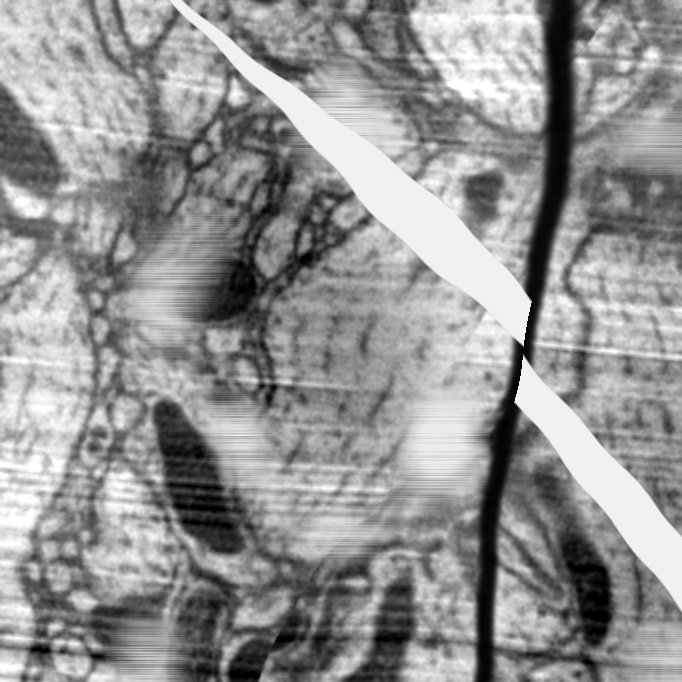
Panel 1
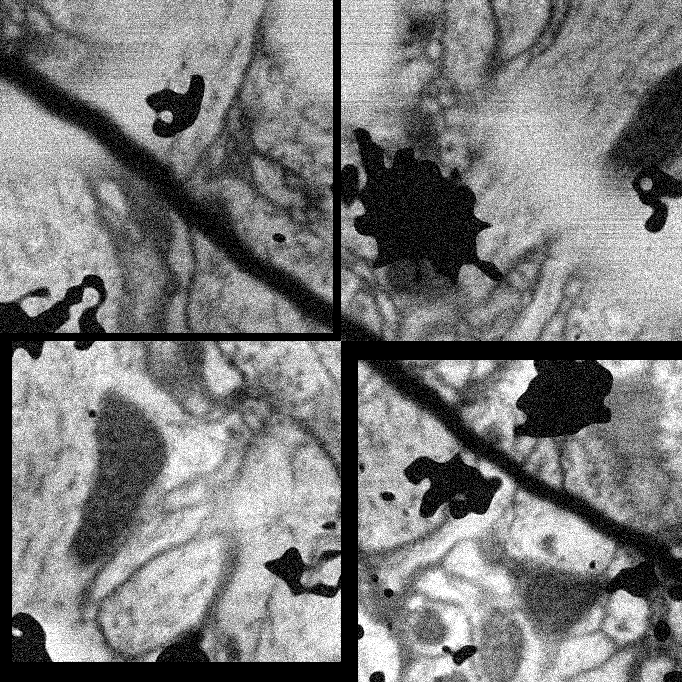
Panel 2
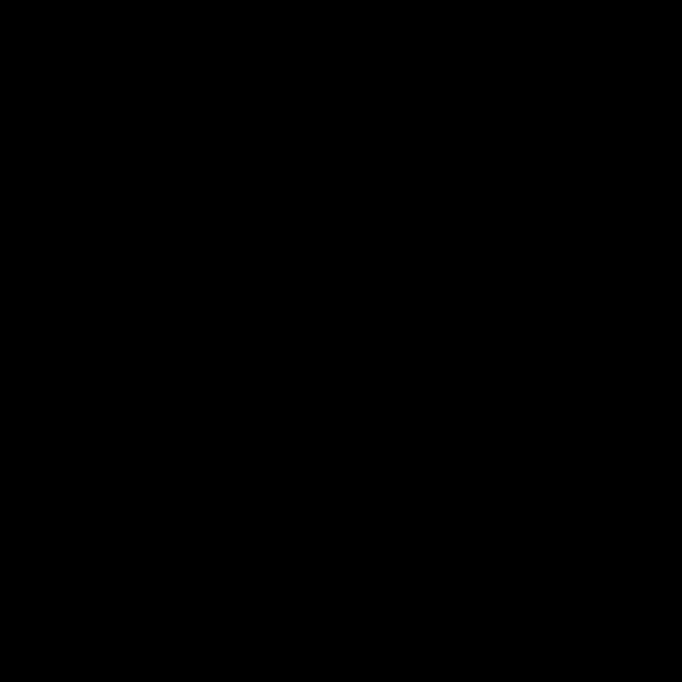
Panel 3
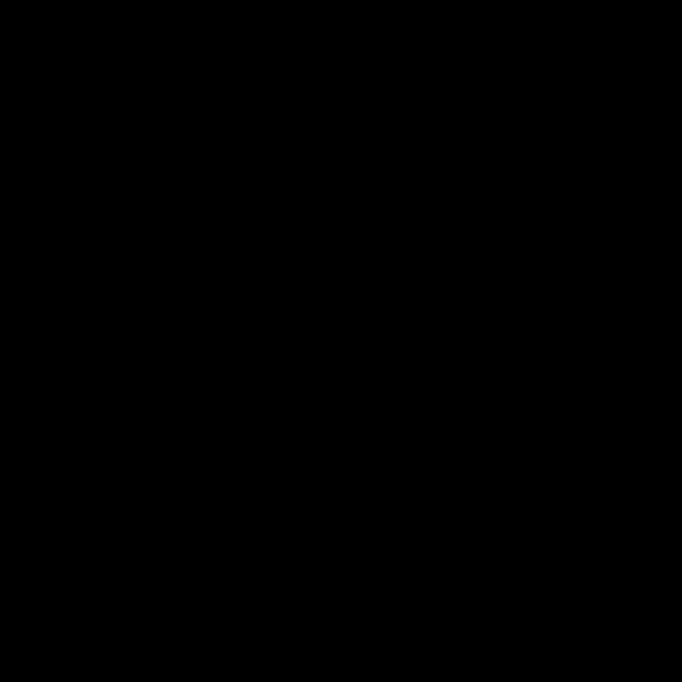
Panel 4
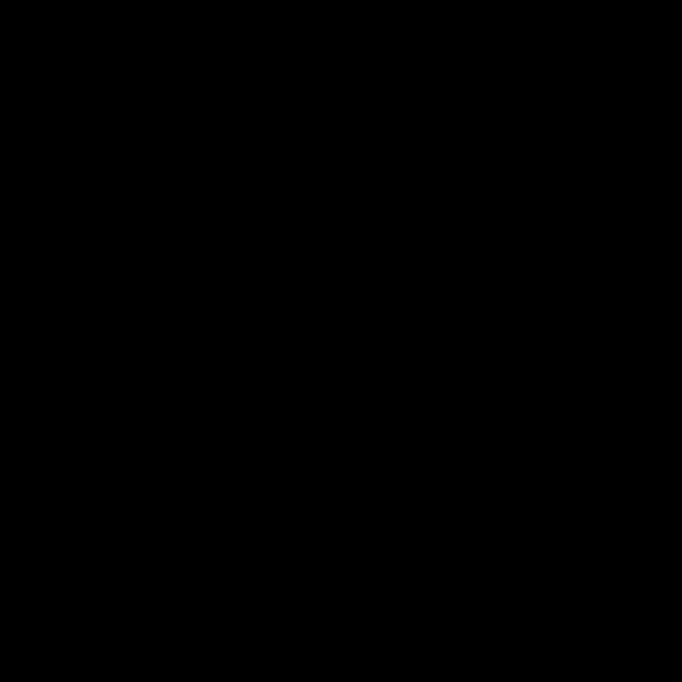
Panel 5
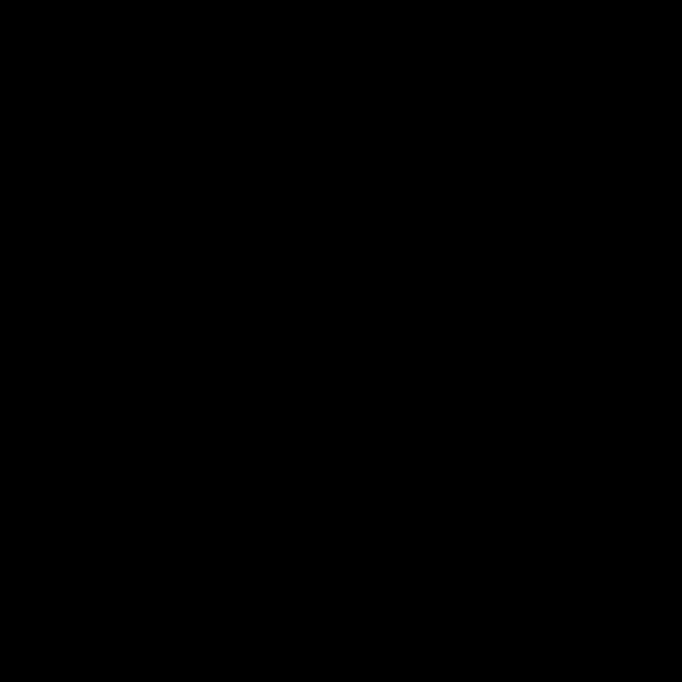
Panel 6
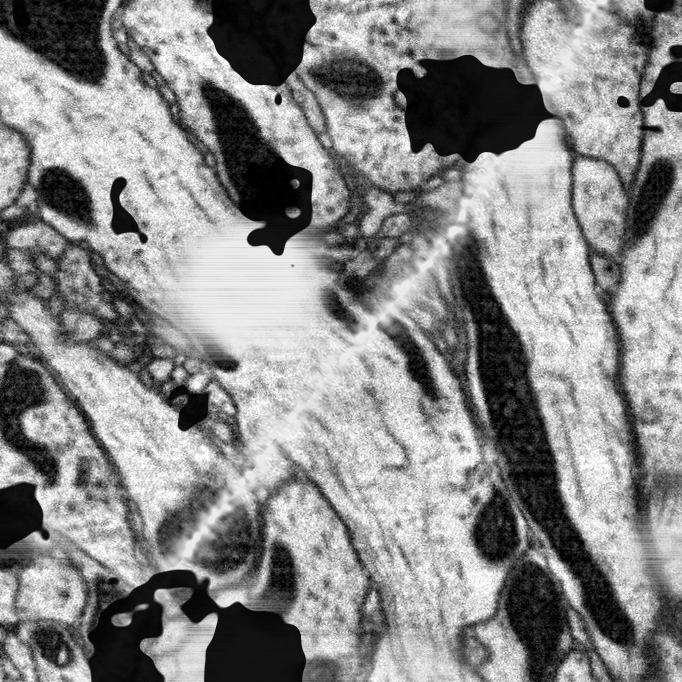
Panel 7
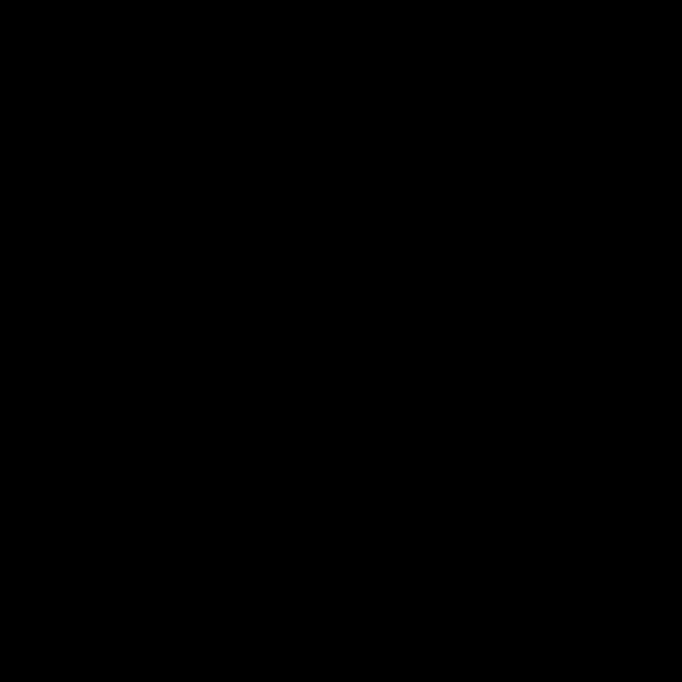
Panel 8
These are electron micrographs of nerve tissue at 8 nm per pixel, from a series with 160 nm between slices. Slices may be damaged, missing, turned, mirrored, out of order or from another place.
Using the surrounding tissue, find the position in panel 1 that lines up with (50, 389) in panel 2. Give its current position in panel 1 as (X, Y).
(665, 397)

